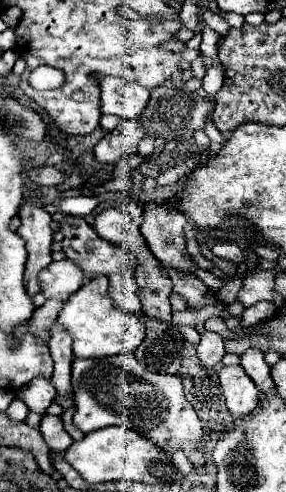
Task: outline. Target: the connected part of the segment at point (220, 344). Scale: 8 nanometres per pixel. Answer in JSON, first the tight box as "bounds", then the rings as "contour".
{"bounds":[196,331,226,367],"contour":[[[204,331],[200,337],[200,343],[196,347],[200,363],[206,367],[214,367],[216,363],[222,361],[226,349],[224,349],[224,339],[214,333],[214,331]]]}

